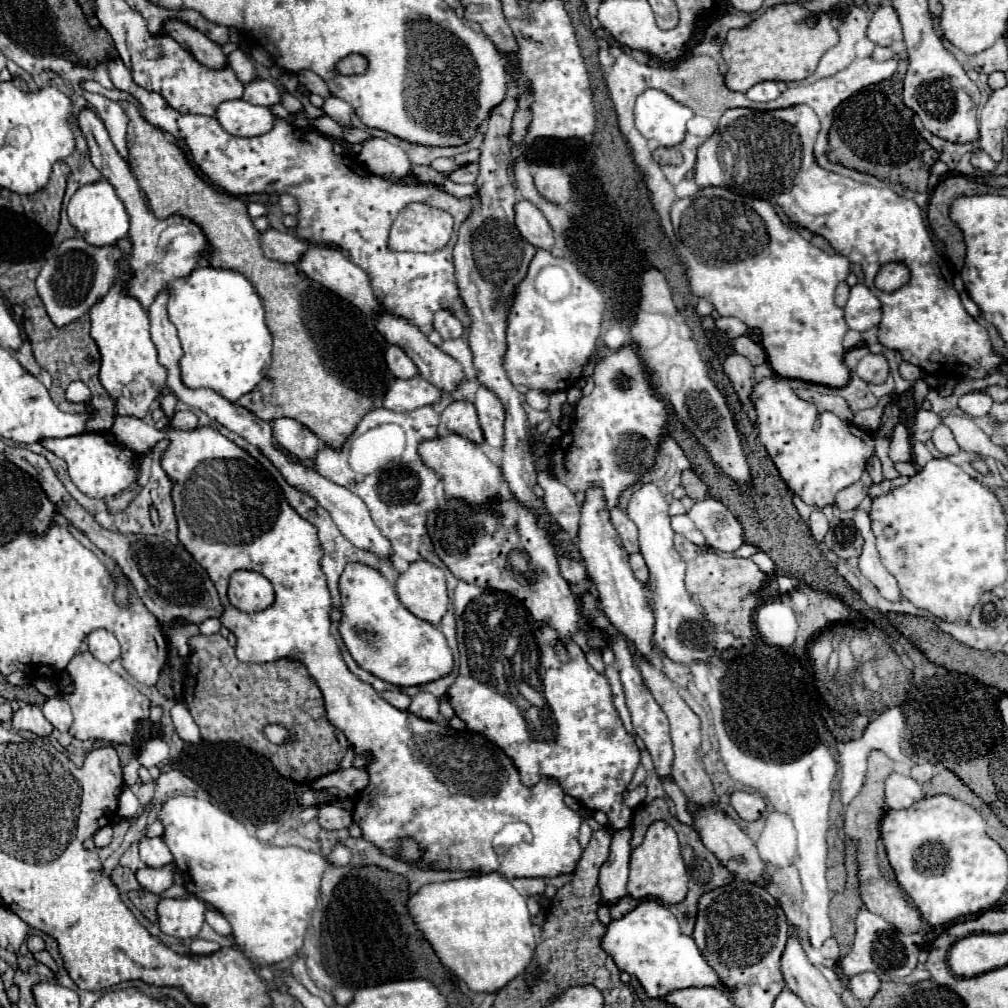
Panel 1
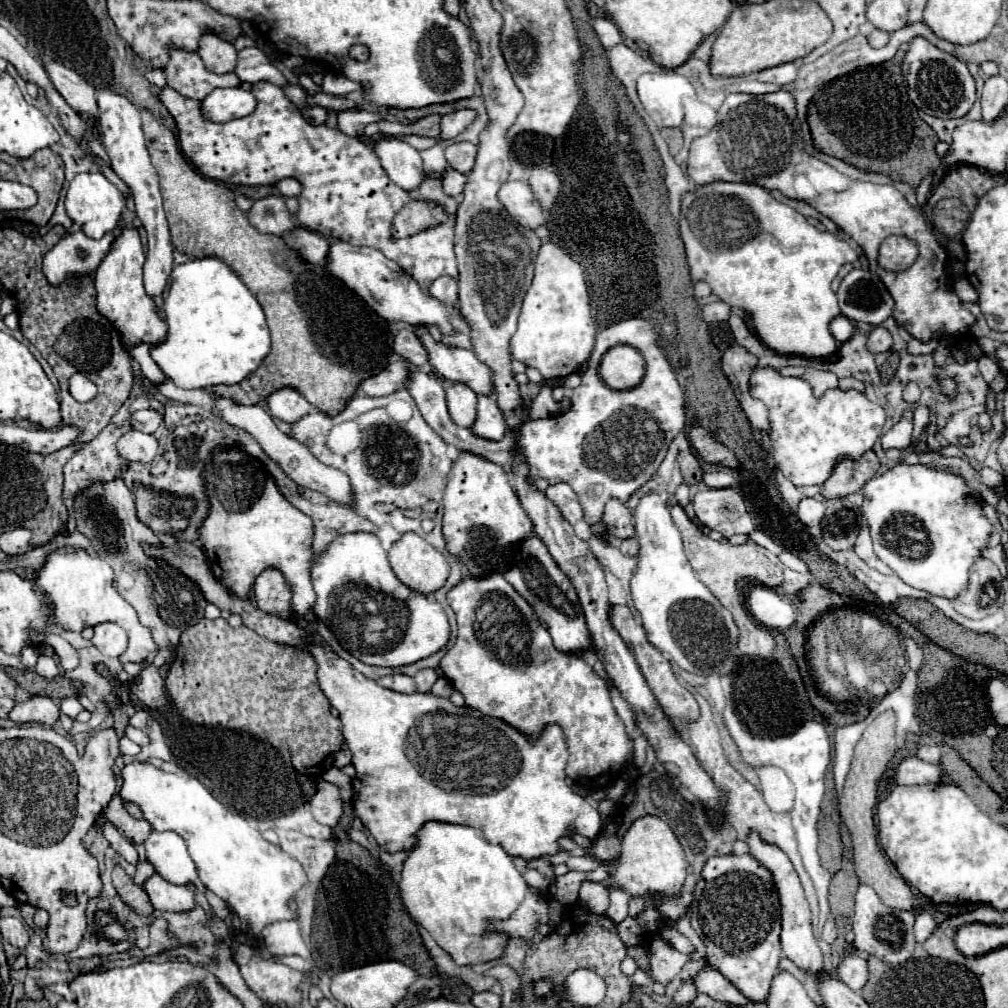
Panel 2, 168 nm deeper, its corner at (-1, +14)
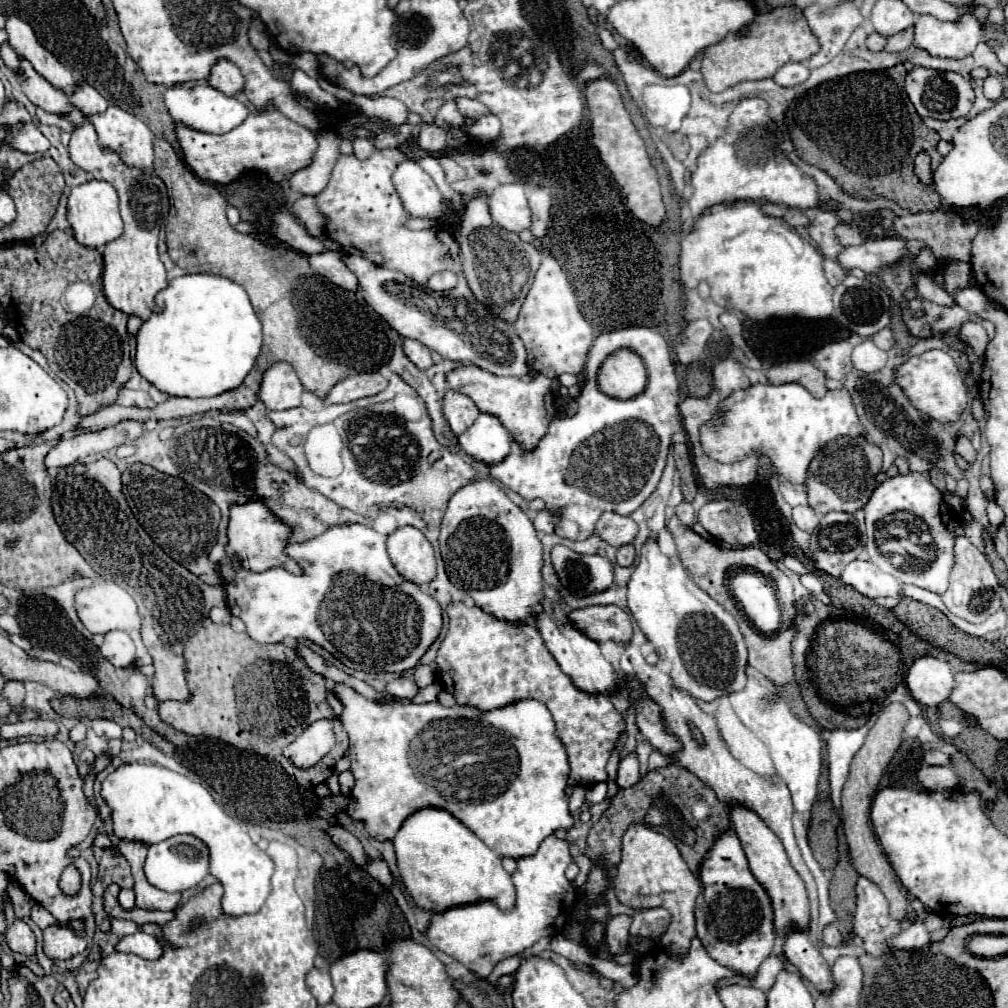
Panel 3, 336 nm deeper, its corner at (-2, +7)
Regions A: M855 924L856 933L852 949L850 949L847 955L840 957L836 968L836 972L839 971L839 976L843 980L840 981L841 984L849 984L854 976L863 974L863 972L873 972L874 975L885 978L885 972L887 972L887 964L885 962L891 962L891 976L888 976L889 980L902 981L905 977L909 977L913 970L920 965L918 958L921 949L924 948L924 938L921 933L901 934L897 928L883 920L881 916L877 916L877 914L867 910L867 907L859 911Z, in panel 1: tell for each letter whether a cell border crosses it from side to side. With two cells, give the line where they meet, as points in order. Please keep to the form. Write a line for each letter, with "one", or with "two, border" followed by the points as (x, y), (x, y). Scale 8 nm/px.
A: one

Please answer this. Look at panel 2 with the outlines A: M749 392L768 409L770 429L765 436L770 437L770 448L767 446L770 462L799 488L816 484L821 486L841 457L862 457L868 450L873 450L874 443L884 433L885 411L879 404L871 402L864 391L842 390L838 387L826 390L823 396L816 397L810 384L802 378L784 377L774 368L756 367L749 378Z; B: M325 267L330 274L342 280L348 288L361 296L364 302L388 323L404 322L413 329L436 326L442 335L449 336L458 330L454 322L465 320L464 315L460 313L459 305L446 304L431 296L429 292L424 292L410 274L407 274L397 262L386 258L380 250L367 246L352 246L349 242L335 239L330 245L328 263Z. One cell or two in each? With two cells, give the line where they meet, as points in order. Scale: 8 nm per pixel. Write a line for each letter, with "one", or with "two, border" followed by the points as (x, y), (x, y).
A: one
B: one

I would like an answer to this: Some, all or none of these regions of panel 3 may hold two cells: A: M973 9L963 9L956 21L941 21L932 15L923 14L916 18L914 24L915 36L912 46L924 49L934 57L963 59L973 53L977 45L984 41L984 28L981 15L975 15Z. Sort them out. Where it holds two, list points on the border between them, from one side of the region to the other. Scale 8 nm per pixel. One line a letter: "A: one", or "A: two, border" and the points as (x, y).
A: one

